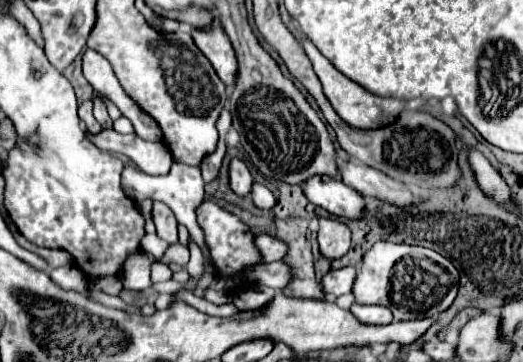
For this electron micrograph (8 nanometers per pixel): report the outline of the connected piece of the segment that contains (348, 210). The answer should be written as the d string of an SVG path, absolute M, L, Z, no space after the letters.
M314 175L306 183L302 183L302 191L310 203L330 211L338 217L354 219L362 213L364 199L352 187L344 185L342 179L334 179L328 175Z

